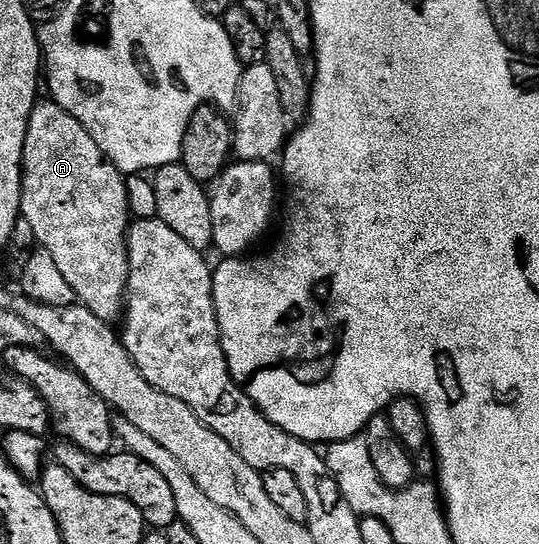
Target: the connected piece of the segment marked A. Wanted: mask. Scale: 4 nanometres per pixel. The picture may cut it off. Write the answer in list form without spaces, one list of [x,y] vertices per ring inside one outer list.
[[[51,100],[37,101],[32,110],[24,145],[24,179],[22,180],[23,225],[32,229],[39,249],[50,252],[54,264],[62,271],[66,284],[76,294],[76,302],[85,306],[98,320],[115,323],[126,309],[128,288],[128,228],[130,213],[127,202],[125,175],[90,140],[90,132],[70,116],[61,106]]]

